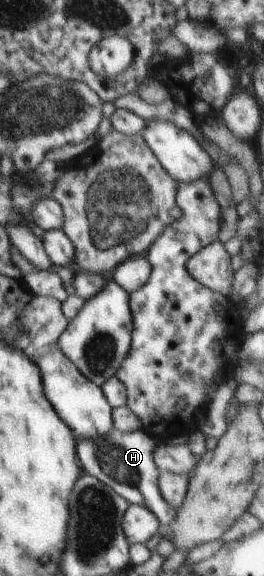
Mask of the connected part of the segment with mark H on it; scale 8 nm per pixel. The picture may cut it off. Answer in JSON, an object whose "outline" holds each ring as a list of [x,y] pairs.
{"outline":[[[112,428],[105,436],[76,441],[76,456],[88,475],[94,476],[129,504],[146,506],[160,522],[158,532],[165,537],[166,526],[175,518],[176,509],[167,504],[158,487],[160,471],[154,461],[157,440],[145,430],[119,431]]]}

